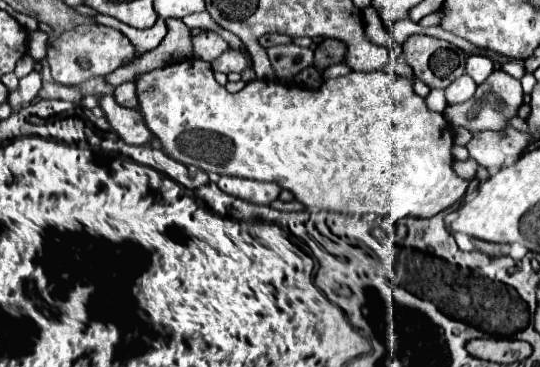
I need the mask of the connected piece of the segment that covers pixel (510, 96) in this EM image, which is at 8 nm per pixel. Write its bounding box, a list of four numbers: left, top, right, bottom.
[444,69,524,131]

